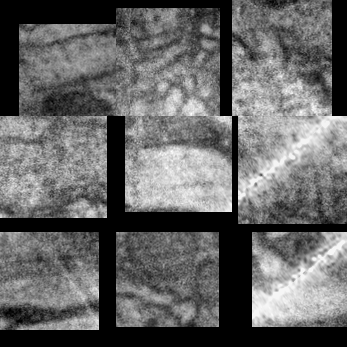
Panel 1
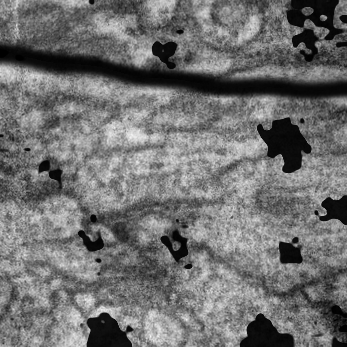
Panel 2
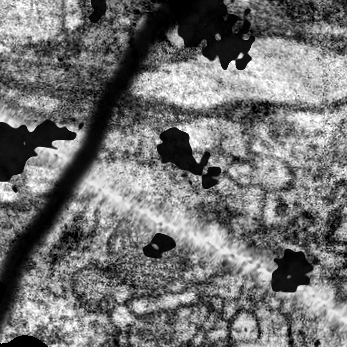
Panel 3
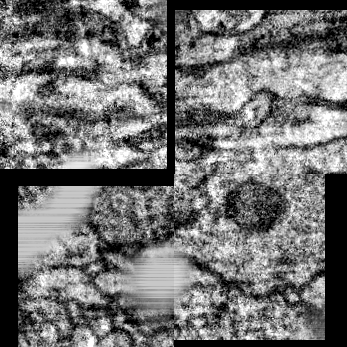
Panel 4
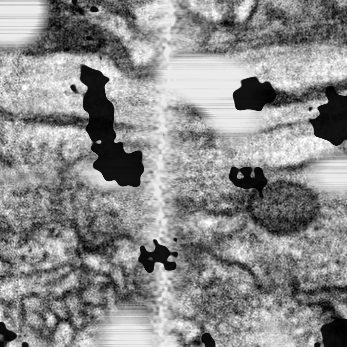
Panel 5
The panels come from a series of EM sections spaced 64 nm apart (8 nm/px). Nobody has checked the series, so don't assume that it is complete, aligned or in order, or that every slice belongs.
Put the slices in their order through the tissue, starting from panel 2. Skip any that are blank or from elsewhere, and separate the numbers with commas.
2, 4, 5, 1, 3

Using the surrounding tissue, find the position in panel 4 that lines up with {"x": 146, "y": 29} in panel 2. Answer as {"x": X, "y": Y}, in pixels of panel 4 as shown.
{"x": 141, "y": 6}

